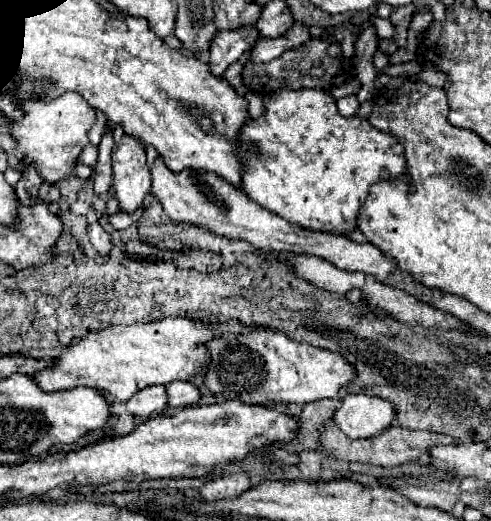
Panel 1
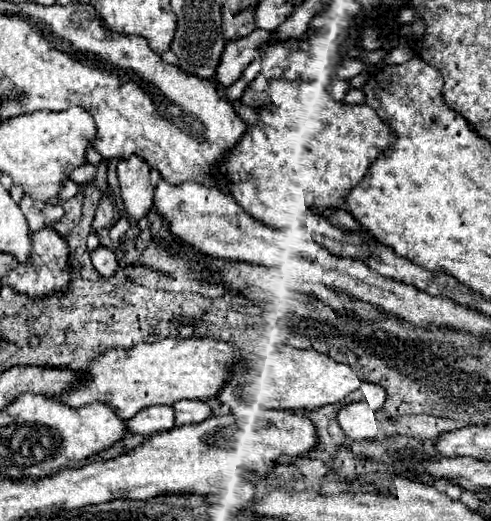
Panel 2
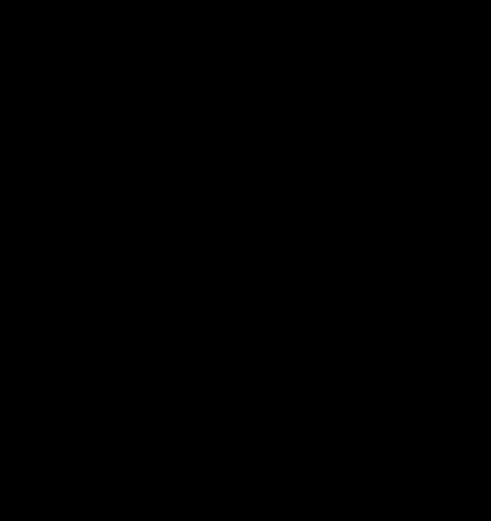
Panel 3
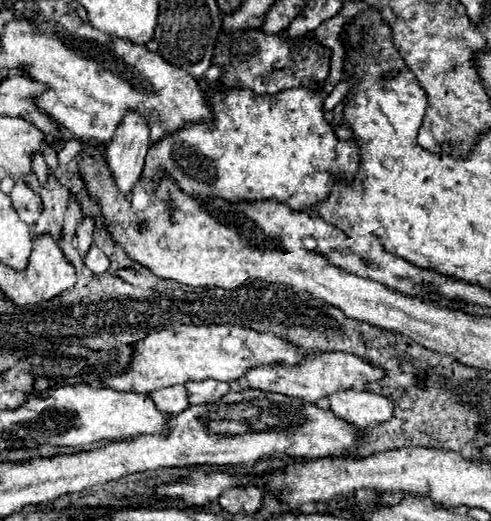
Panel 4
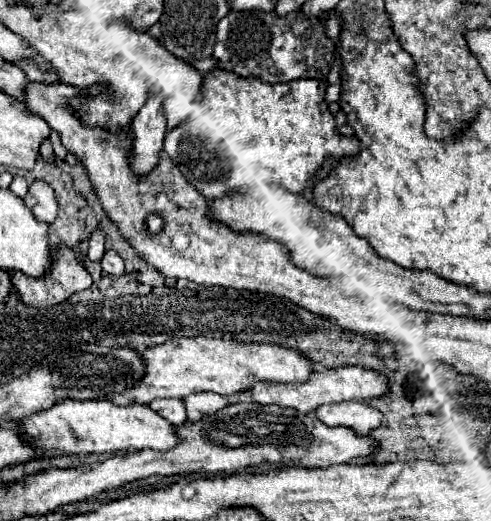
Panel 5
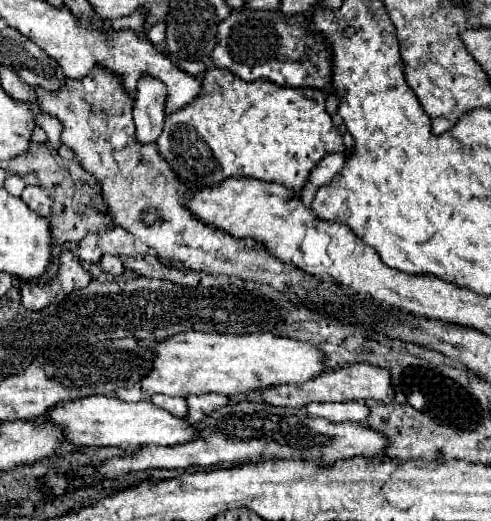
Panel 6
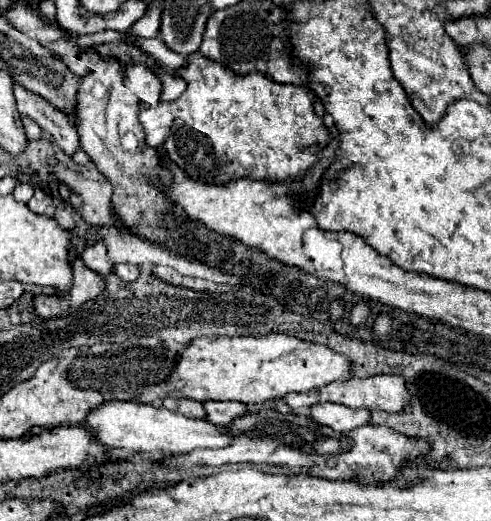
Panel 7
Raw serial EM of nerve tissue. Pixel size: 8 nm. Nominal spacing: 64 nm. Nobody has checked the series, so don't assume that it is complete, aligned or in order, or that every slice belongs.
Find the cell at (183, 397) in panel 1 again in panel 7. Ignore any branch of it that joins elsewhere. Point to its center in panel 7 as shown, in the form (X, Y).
(221, 413)

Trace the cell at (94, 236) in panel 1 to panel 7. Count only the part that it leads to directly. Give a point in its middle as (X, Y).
(128, 273)

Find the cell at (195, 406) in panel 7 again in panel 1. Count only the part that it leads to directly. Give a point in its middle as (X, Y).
(149, 401)

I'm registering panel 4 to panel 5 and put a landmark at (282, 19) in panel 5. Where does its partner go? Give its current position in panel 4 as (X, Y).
(277, 30)

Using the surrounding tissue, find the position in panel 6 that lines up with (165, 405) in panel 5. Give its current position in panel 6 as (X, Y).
(161, 400)

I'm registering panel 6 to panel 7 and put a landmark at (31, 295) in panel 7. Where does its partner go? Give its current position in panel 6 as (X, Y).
(22, 291)

